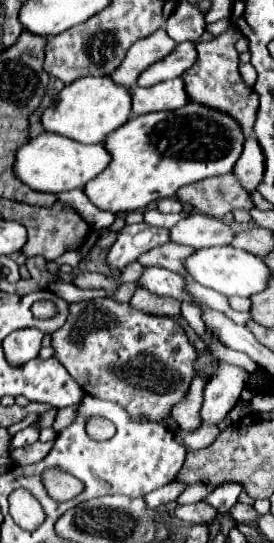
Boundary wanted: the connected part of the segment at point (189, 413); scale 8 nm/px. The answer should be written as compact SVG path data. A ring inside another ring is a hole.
M196 377L190 385L190 393L184 401L180 401L172 409L174 421L180 425L180 429L193 431L201 424L200 409L203 403L204 381Z

